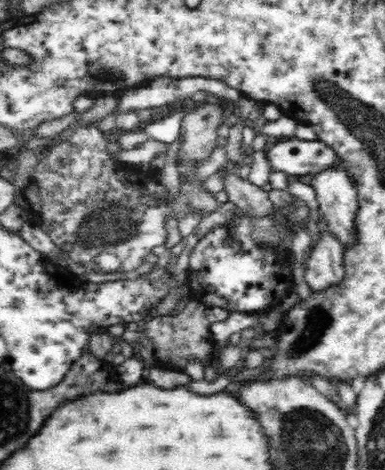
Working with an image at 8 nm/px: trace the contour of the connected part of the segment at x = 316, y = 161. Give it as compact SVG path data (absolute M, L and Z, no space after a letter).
M319 139L275 143L266 155L274 170L302 180L339 163L340 160L335 150Z

